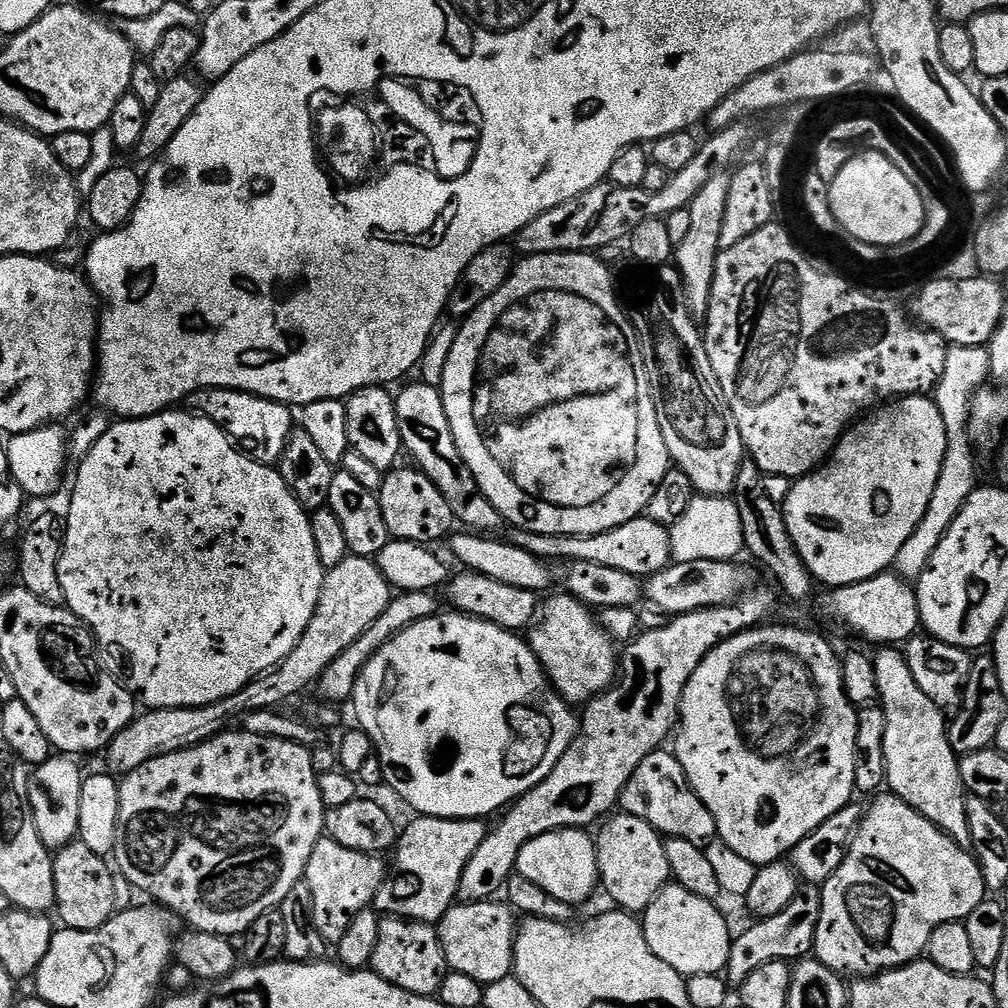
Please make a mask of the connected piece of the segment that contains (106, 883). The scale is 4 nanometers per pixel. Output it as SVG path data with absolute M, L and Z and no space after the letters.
M79 842L67 844L55 853L54 890L56 891L55 915L60 915L59 923L65 928L82 930L98 930L111 916L118 911L116 905L116 880L113 869L108 869L109 861L103 856L94 854L86 845Z

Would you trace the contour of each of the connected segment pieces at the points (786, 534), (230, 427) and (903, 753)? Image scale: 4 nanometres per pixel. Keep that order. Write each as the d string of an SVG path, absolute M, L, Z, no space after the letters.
M745 458L738 470L734 499L738 514L742 514L742 534L747 555L752 555L776 578L781 590L790 599L808 600L814 587L812 575L790 538L790 530L786 530L786 518L781 505L770 502L770 494L766 494L764 478L765 473L760 471L760 467L751 458Z
M204 388L189 396L186 401L187 411L208 416L221 428L247 455L259 464L275 465L289 436L294 431L294 412L289 405L279 404L276 400L264 400L261 396L251 396L249 392L236 392L233 388Z
M884 646L879 649L880 653L874 656L874 674L878 678L879 707L884 709L886 718L886 738L884 739L884 753L886 754L886 781L891 795L902 798L918 814L922 814L934 826L938 826L960 848L971 849L972 839L966 822L966 802L964 783L960 773L960 757L950 746L948 741L948 725L945 713L940 711L926 694L914 682L914 674L910 674L908 657L899 647Z

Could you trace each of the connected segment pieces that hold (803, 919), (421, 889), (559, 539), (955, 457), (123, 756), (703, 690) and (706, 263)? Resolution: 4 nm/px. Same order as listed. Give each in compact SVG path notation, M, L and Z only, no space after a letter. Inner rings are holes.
M801 883L796 889L794 902L786 906L778 914L765 920L756 920L732 941L730 958L726 969L726 979L729 985L741 986L746 978L758 966L766 966L775 960L799 962L809 955L816 946L816 931L818 918L822 918L822 898L820 888L814 884Z
M417 815L408 825L403 825L390 860L382 886L378 890L374 901L374 908L381 917L399 918L402 920L416 920L420 924L439 925L440 920L446 915L452 905L457 903L456 891L462 878L462 870L466 870L466 862L482 846L488 837L490 828L483 819L474 820L447 820L441 816Z
M649 518L631 520L614 530L606 530L593 536L543 536L533 532L513 531L510 542L527 552L539 556L541 560L555 562L598 562L598 566L611 566L613 570L626 570L641 578L652 576L667 568L672 560L672 547L668 528Z
M957 344L949 347L946 354L946 370L942 370L942 378L934 389L936 405L938 410L942 410L942 422L946 422L948 449L942 462L942 474L938 474L938 486L934 486L934 498L930 498L930 506L926 506L926 514L922 514L922 522L918 522L914 534L910 534L902 550L898 550L894 571L903 580L915 582L928 569L930 558L934 558L934 550L938 550L938 542L946 538L954 518L958 518L958 514L966 506L966 498L970 498L970 494L978 486L975 456L977 453L974 451L972 436L968 432L968 423L972 413L972 400L976 393L989 383L991 375L987 347Z
M349 554L338 566L327 569L322 582L322 594L318 594L318 606L310 626L302 634L290 655L277 664L271 672L256 677L242 690L222 698L218 702L203 704L197 708L158 708L137 715L122 734L118 734L108 743L102 753L103 767L112 774L127 774L138 770L146 762L159 756L181 752L212 740L235 722L243 721L246 714L258 710L276 710L287 700L295 698L299 692L315 685L326 669L336 661L338 656L374 622L378 622L382 612L394 599L394 589L386 582L382 570L369 557Z
M776 624L773 628L769 626L757 626L749 628L746 632L740 632L737 636L732 636L728 640L721 640L711 652L706 654L706 658L698 666L698 670L694 670L694 674L688 679L688 685L684 691L684 697L680 703L680 719L678 721L678 731L675 733L674 751L678 762L682 762L682 766L686 770L686 778L690 782L692 789L698 794L698 798L702 798L702 802L706 806L706 810L710 810L710 814L714 814L714 822L716 823L716 835L723 840L726 846L730 846L730 850L734 850L734 854L742 854L742 858L746 858L746 862L763 866L766 864L774 864L783 861L785 857L791 853L793 848L798 846L798 842L802 842L802 838L806 838L814 830L818 830L818 826L822 826L822 822L826 822L826 818L830 818L834 814L838 814L838 810L842 810L846 805L853 803L854 793L856 792L856 783L854 782L854 746L856 745L856 735L858 734L858 708L848 700L848 695L844 689L842 682L842 670L840 669L841 657L836 656L836 652L832 649L832 644L824 636L819 636L816 632L807 632L804 628L783 628L782 625Z
M721 174L710 178L706 186L695 196L687 210L690 214L690 230L686 238L675 245L674 266L680 272L684 283L684 293L688 299L688 309L697 318L707 317L710 306L710 292L714 282L716 259L720 257L722 238L722 218L726 218L726 198L728 197L729 177Z

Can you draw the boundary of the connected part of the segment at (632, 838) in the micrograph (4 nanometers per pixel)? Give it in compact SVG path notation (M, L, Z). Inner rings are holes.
M627 814L619 815L605 819L599 825L600 833L594 836L600 871L599 887L608 891L617 909L642 914L670 882L672 871L670 862L666 862L666 840L654 830L654 826L650 826L650 822L642 822L642 818Z

